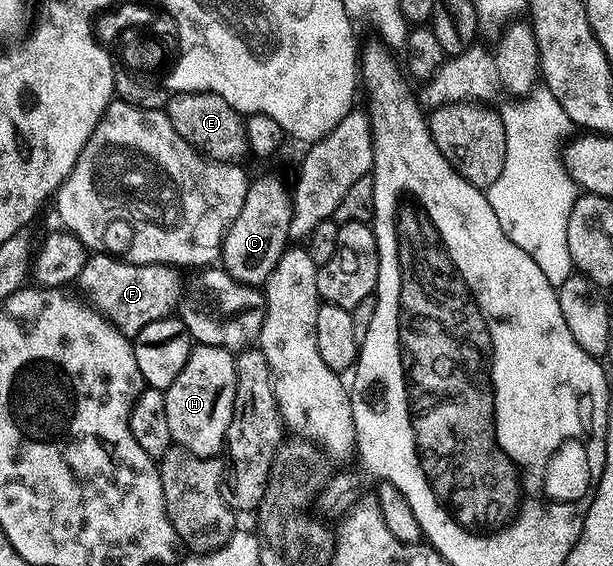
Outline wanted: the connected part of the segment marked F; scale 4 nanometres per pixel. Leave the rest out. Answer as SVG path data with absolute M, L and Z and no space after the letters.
M98 251L89 256L80 272L78 285L90 297L91 304L100 310L125 337L134 339L146 325L171 316L184 294L184 282L175 266L162 264L130 264Z

